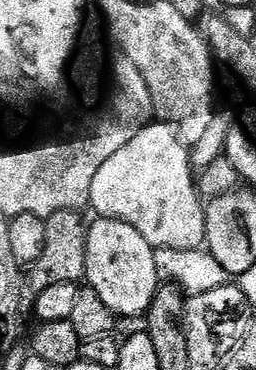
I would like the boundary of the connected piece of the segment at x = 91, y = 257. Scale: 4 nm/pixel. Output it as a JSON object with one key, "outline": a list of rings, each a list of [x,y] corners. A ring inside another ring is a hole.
{"outline":[[[95,218],[87,229],[85,280],[92,290],[115,312],[116,317],[139,316],[146,313],[161,287],[160,270],[155,251],[133,226],[119,219]]]}

